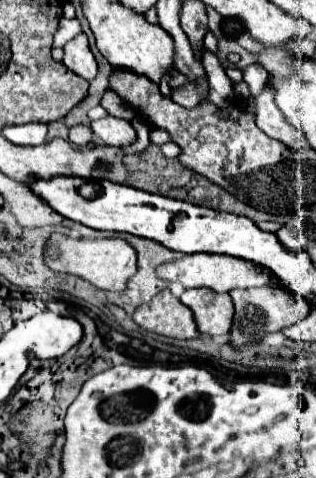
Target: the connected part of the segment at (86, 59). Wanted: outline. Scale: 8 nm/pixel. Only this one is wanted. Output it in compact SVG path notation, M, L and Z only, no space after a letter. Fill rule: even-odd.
M85 32L77 34L71 42L67 42L67 46L63 50L65 50L63 64L69 70L73 70L75 74L79 74L85 80L93 80L95 78L97 62L93 58L91 50L89 50L89 40L87 40Z

